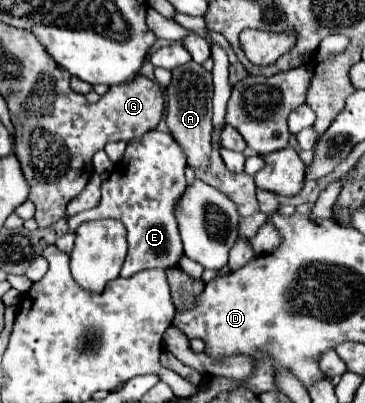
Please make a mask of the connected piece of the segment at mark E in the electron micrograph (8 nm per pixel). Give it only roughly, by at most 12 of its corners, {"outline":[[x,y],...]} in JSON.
{"outline":[[171,134],[129,142],[101,202],[69,218],[127,228],[121,276],[179,268],[185,156]]}

